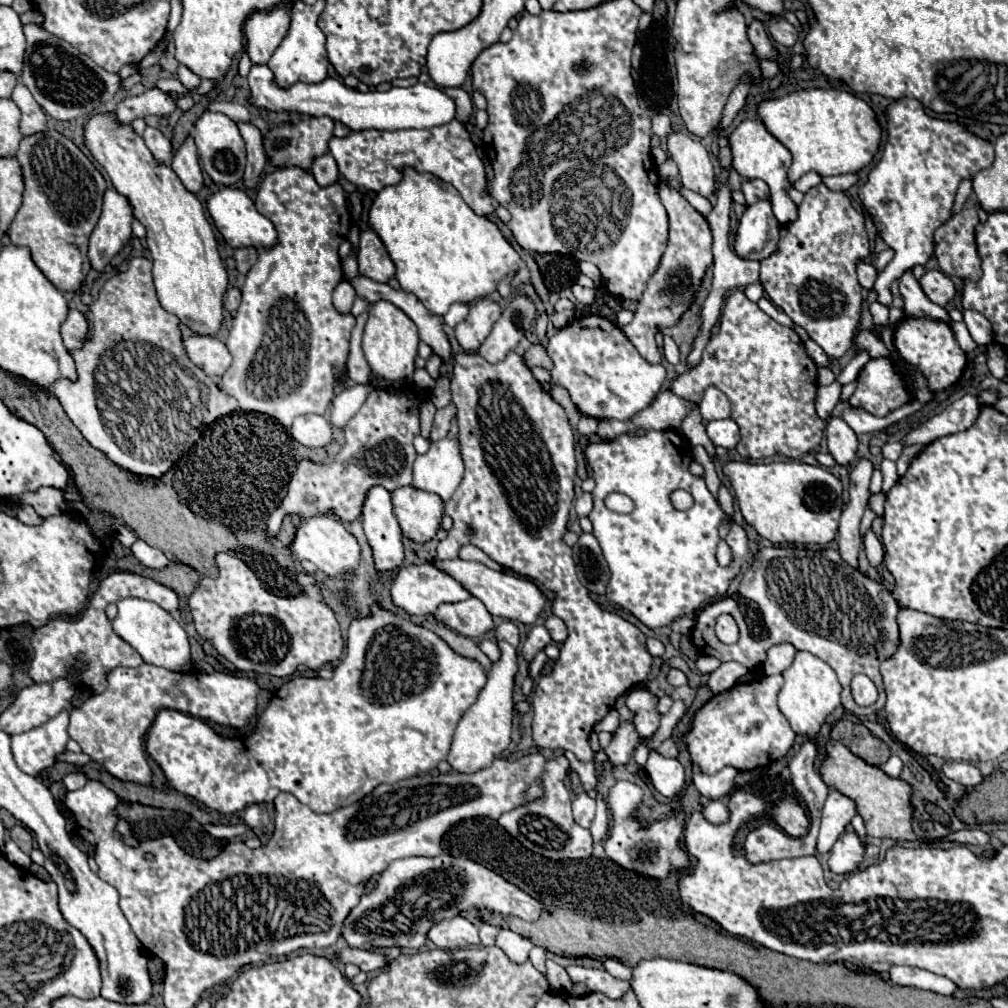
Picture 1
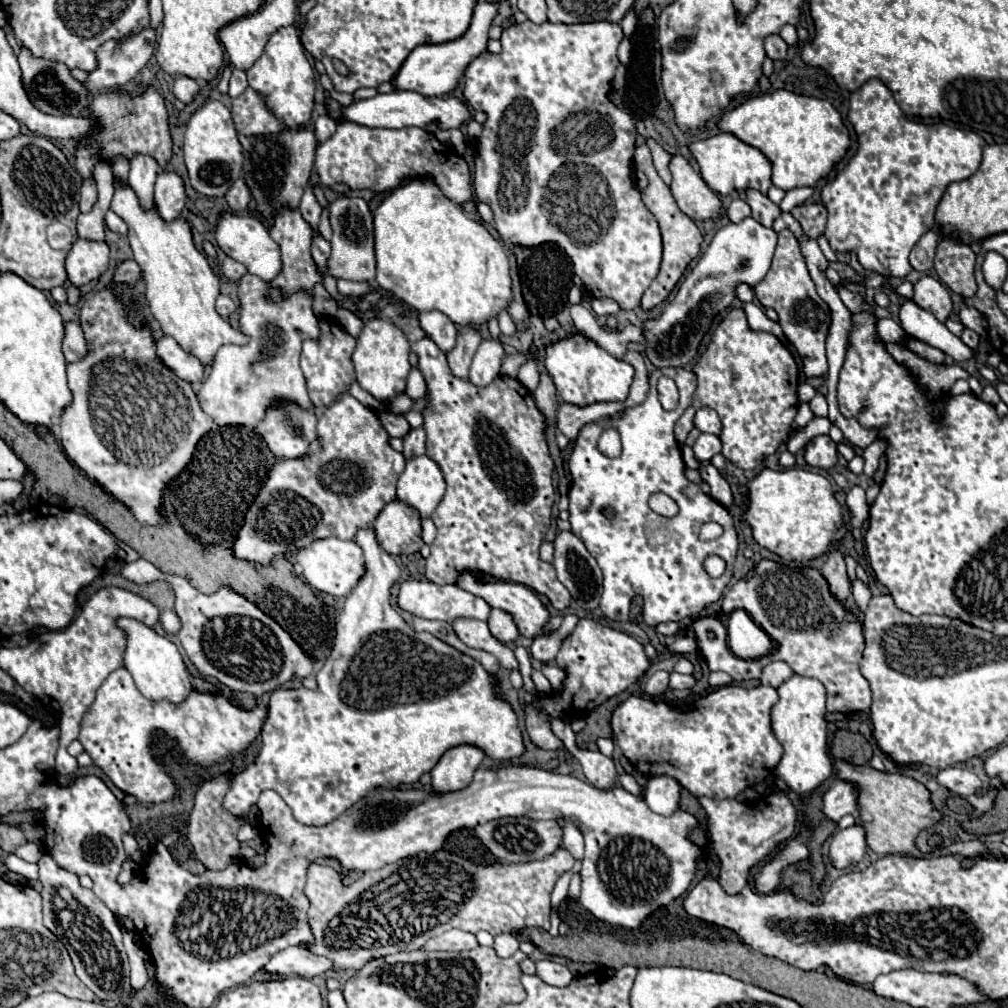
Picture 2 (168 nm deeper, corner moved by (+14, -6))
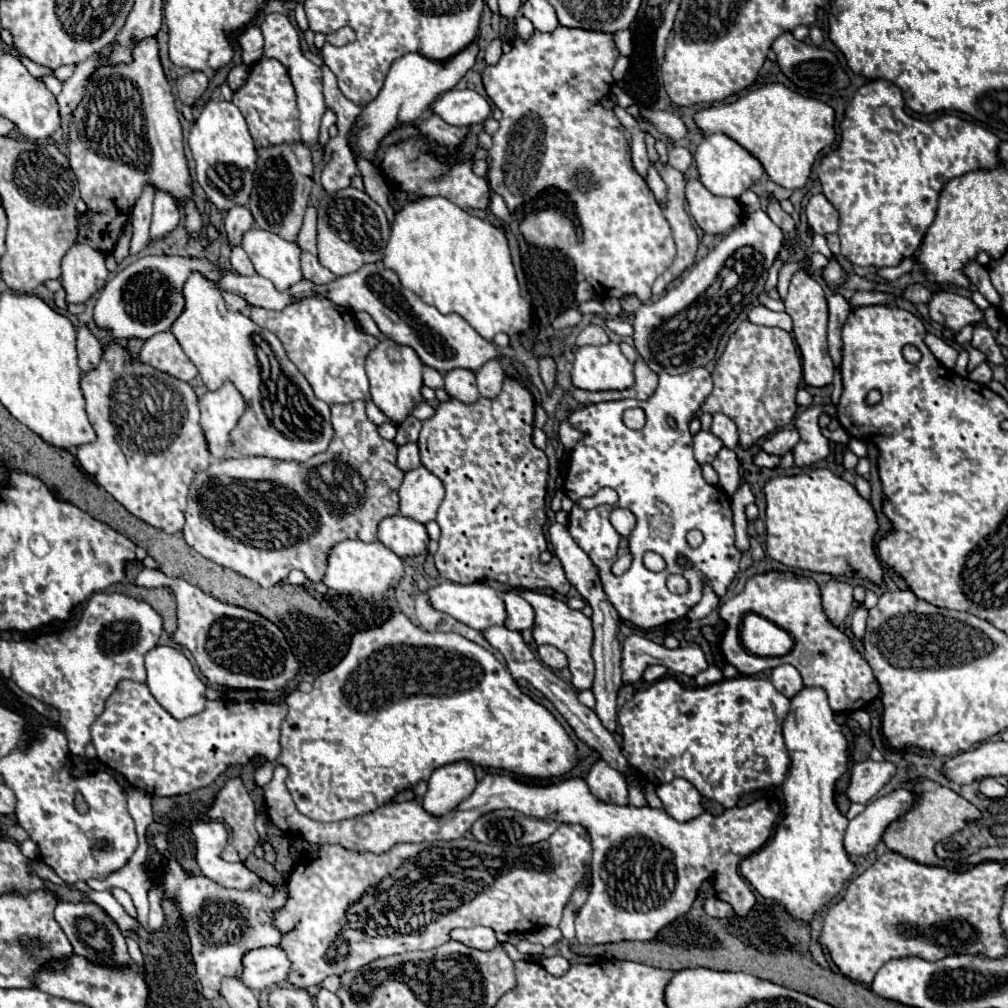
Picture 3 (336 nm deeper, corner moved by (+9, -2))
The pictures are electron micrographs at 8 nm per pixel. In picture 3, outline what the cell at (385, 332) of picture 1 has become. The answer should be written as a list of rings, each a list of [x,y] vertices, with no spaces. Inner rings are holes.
[[[383,337],[367,355],[365,369],[371,385],[371,399],[395,423],[401,423],[411,413],[411,409],[421,401],[423,387],[421,367],[423,363],[419,355],[409,345],[399,345],[389,337]]]

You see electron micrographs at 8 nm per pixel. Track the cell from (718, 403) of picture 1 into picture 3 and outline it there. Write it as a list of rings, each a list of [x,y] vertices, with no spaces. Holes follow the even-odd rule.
[[[715,413],[715,415],[713,415],[711,433],[717,435],[717,437],[723,441],[723,445],[729,447],[729,449],[733,449],[733,447],[737,445],[737,439],[739,439],[737,427],[735,427],[735,423],[733,423],[727,415],[723,415],[723,413]]]

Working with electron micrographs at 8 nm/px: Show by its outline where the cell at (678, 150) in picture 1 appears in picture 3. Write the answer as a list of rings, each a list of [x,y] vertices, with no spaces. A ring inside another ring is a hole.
[[[691,177],[685,181],[685,195],[693,219],[707,233],[727,233],[743,219],[737,199],[713,195],[699,179]]]

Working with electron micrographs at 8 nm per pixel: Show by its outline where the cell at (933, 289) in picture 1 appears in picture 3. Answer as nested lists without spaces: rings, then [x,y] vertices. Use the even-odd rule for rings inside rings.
[[[937,291],[929,301],[929,315],[943,327],[959,331],[965,325],[975,325],[983,321],[983,311],[967,297],[951,291]]]

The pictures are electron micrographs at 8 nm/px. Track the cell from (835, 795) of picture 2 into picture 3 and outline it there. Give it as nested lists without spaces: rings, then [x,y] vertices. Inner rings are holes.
[[[863,761],[863,763],[855,763],[851,769],[851,779],[849,779],[849,787],[845,791],[847,799],[851,803],[867,803],[871,801],[879,789],[889,783],[889,779],[895,775],[895,765],[889,761]]]

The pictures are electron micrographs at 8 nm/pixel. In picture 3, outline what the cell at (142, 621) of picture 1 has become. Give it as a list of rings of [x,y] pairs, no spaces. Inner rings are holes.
[[[157,645],[145,655],[145,669],[147,669],[147,681],[151,695],[159,701],[159,705],[169,711],[175,719],[185,719],[195,713],[203,711],[205,705],[205,683],[195,675],[193,665],[189,659],[171,645]]]

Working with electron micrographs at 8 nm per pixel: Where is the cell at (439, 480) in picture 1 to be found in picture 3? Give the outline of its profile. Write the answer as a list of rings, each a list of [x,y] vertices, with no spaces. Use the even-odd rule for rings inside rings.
[[[423,465],[405,473],[403,485],[399,489],[401,515],[411,517],[419,523],[435,519],[437,507],[445,497],[445,487],[439,477],[435,477]]]

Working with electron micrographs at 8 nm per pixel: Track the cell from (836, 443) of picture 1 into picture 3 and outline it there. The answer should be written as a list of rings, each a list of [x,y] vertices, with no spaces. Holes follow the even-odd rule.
[[[819,403],[819,405],[805,409],[803,413],[799,413],[795,417],[795,427],[799,429],[801,439],[793,447],[793,455],[795,455],[795,465],[799,465],[799,467],[817,463],[817,461],[825,459],[831,451],[829,439],[821,433],[821,429],[817,425],[817,417],[821,413],[837,413],[837,411],[835,411],[835,405],[831,405],[831,403]]]

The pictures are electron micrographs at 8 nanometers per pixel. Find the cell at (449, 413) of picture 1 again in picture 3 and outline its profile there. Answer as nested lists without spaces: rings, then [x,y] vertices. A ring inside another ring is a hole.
[[[405,443],[399,447],[399,455],[397,455],[397,465],[403,471],[415,469],[421,465],[421,457],[419,457],[419,445],[417,443]]]

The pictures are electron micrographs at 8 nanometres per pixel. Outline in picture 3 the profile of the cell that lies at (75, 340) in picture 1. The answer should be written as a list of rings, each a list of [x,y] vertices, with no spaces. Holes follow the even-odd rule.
[[[87,327],[77,329],[77,355],[79,355],[79,367],[81,371],[93,369],[101,359],[103,347],[101,343],[91,335]]]

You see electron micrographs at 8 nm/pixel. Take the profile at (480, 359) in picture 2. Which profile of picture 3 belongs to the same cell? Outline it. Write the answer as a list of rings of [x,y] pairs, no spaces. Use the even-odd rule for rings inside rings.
[[[489,359],[481,369],[477,369],[477,387],[483,397],[495,397],[501,391],[505,371],[499,359]]]

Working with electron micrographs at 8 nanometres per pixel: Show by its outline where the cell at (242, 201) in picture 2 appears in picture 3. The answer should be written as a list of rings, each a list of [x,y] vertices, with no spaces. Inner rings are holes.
[[[235,205],[227,211],[227,219],[225,219],[225,231],[229,235],[229,243],[231,245],[239,245],[239,237],[253,227],[253,215],[245,205]]]

